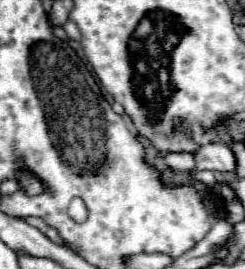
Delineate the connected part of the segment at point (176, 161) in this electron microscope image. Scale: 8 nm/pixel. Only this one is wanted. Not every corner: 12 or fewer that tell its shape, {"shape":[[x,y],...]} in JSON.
{"shape":[[171,153],[165,163],[173,173],[189,171],[189,153]]}

